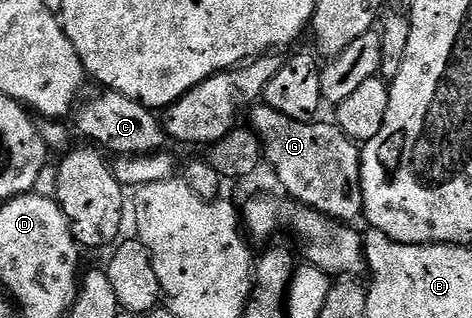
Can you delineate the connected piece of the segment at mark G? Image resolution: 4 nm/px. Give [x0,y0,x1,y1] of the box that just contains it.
[249,103,363,223]

